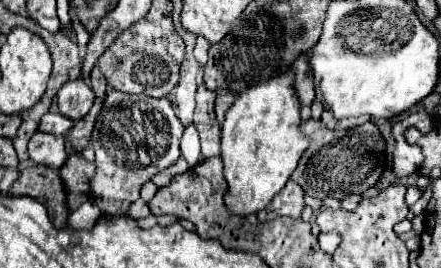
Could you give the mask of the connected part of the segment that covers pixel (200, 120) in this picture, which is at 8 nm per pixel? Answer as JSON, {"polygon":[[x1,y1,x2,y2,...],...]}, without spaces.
{"polygon":[[204,83,198,85,196,91,196,109,194,109,194,125,200,133,202,155,204,157,218,157,220,155,220,123,214,115,214,91,206,89]]}

